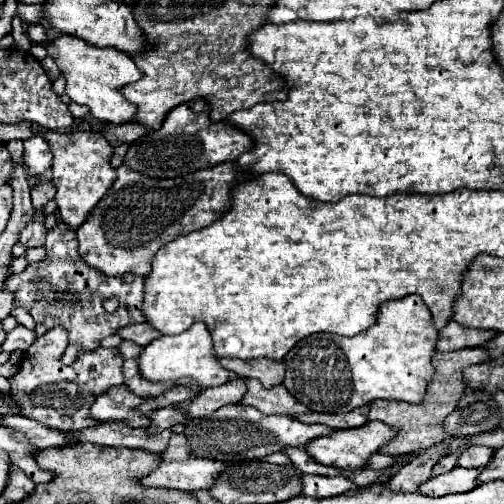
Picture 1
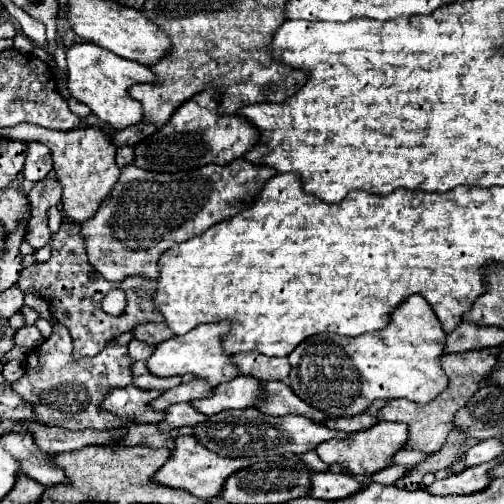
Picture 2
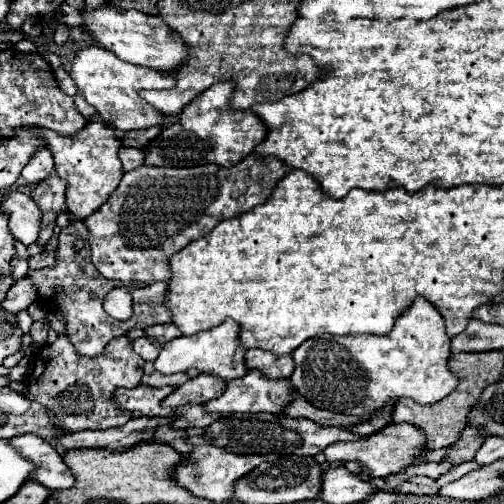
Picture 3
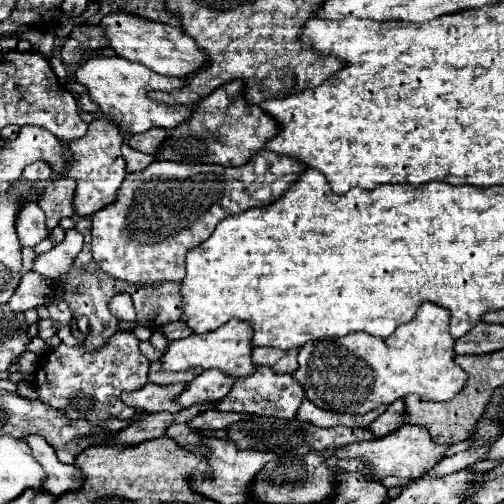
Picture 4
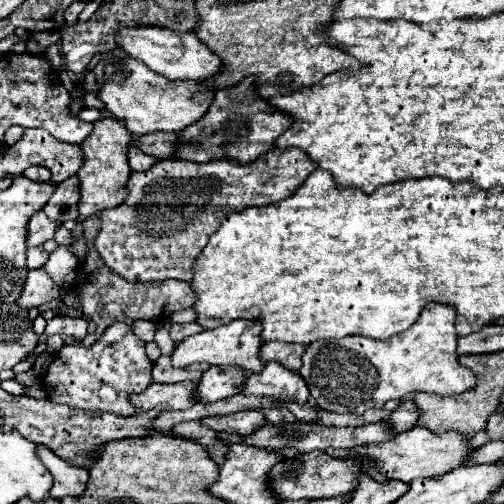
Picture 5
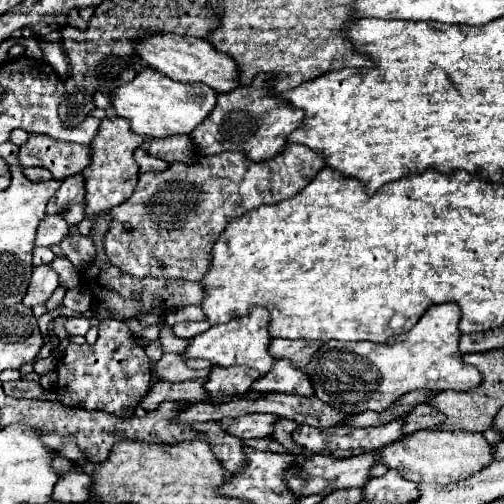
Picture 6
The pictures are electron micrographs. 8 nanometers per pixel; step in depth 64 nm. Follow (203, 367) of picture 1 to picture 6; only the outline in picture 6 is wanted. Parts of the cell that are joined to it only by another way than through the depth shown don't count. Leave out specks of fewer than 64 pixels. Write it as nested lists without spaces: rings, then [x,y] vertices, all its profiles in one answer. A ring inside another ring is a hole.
[[[252,308],[252,312],[248,316],[236,318],[228,324],[216,326],[216,328],[208,328],[206,332],[190,338],[190,344],[186,346],[186,350],[180,354],[182,360],[192,360],[192,358],[204,358],[210,360],[214,366],[248,366],[248,368],[256,368],[260,374],[268,372],[268,368],[272,368],[274,358],[268,356],[268,314],[264,312],[264,308]]]

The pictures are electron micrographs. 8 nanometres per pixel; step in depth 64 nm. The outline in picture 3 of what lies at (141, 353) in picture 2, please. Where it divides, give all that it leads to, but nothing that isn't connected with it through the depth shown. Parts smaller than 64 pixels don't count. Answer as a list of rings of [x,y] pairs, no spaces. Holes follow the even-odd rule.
[[[136,338],[136,340],[132,342],[132,350],[134,350],[140,358],[144,358],[144,360],[154,360],[154,358],[156,358],[156,352],[160,350],[160,346],[152,344],[148,338]]]

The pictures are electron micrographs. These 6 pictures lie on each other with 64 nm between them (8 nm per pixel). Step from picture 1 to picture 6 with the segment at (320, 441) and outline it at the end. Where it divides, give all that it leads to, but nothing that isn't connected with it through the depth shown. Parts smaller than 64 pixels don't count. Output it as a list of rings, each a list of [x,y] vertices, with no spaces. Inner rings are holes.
[[[418,430],[404,440],[396,440],[396,444],[386,444],[376,450],[376,458],[388,468],[396,470],[404,480],[410,482],[436,482],[448,484],[448,480],[462,480],[472,472],[490,464],[492,446],[482,438],[482,434],[460,432],[460,430]]]

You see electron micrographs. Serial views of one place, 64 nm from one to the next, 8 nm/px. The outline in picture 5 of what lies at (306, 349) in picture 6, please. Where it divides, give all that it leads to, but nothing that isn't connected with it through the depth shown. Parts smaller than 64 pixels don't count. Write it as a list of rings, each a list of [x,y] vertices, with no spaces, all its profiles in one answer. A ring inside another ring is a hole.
[[[268,342],[260,348],[260,360],[262,362],[278,362],[284,368],[298,372],[300,370],[300,356],[306,346],[300,344],[280,344],[280,342]]]

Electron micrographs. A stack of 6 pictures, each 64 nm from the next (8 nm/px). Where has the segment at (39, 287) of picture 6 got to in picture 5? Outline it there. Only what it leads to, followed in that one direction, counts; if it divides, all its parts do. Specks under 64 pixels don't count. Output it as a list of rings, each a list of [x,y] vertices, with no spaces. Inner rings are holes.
[[[30,270],[24,282],[24,290],[18,296],[16,304],[28,310],[28,308],[38,308],[58,298],[60,298],[60,288],[52,282],[52,278],[44,270]]]

